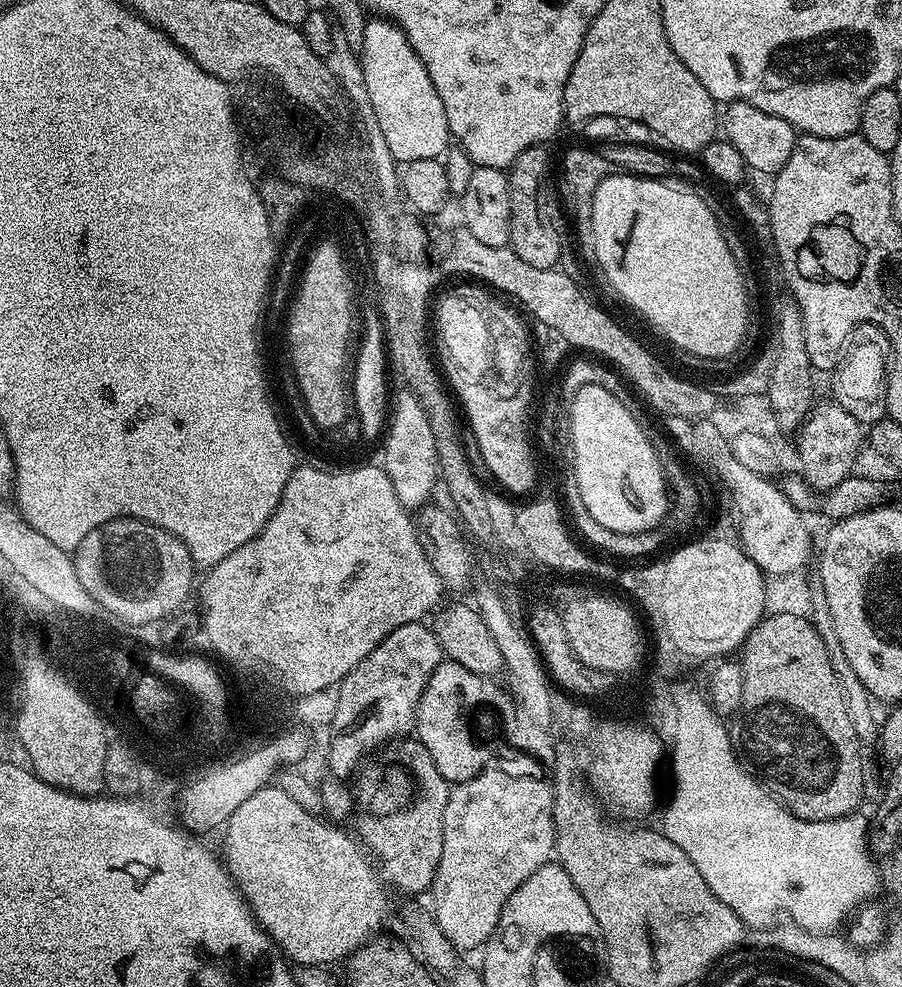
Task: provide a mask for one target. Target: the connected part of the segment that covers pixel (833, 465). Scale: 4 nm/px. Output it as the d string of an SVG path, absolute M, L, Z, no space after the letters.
M834 402L827 403L822 407L815 407L809 413L796 436L798 456L804 464L800 468L801 473L817 492L827 492L851 475L852 463L856 460L860 443L863 445L866 440L865 429L854 418L854 414L846 414L846 410L842 410L842 406Z

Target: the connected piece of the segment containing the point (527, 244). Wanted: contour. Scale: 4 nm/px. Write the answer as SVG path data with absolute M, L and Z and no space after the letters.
M544 146L527 148L525 152L518 154L511 168L507 169L510 182L510 247L523 262L530 262L530 266L539 268L556 268L562 260L558 250L554 248L554 202L552 202L551 187L554 168L551 158L548 157L548 150Z

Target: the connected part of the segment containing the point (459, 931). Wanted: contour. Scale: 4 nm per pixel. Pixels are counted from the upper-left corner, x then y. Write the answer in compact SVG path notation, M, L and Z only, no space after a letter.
M489 766L449 791L442 858L432 879L430 912L457 950L483 949L496 932L502 906L534 870L554 856L548 788L536 774L511 776Z

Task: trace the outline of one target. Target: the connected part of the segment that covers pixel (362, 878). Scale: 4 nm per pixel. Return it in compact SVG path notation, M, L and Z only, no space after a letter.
M267 786L258 790L251 795L248 803L234 810L234 814L229 818L228 827L223 833L224 852L222 851L222 859L228 869L228 874L244 895L244 901L248 903L248 909L252 912L252 917L260 923L264 933L273 945L276 944L292 959L293 965L321 965L332 966L335 960L340 962L347 961L348 957L364 943L365 940L372 939L381 931L380 923L384 920L384 888L380 885L380 876L376 873L368 856L362 849L356 845L356 840L344 828L339 828L336 824L327 824L323 820L323 815L311 812L299 805L294 798L290 798L277 786Z

